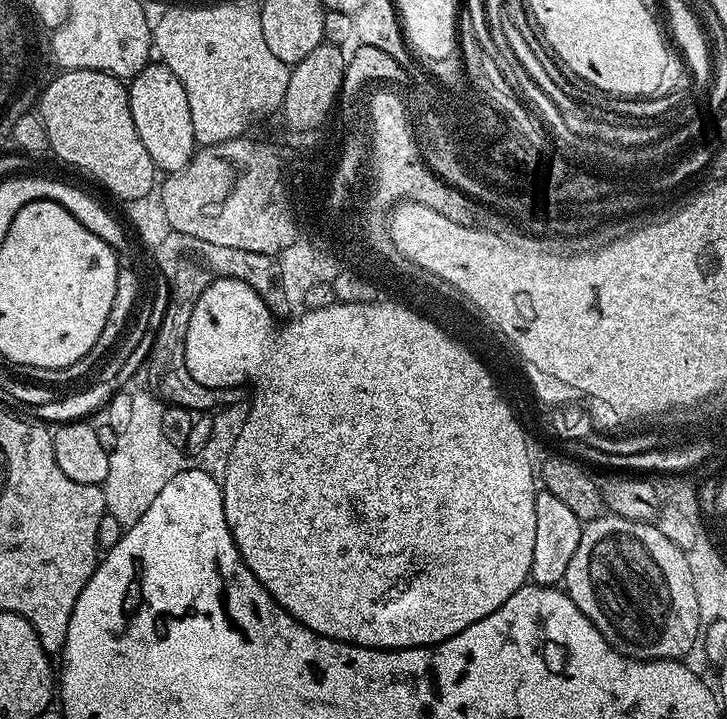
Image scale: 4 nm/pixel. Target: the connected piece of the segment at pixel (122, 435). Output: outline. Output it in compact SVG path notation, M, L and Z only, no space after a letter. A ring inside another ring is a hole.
M140 364L130 378L132 384L128 386L131 401L131 419L129 425L124 431L117 433L116 441L108 453L108 461L110 462L107 476L103 482L104 503L105 509L114 517L118 518L121 524L129 521L130 515L127 512L132 512L135 517L140 516L143 512L158 498L158 493L178 474L183 467L185 467L186 460L184 460L183 451L174 446L163 433L162 429L162 414L165 409L165 403L154 395L149 386L150 376L148 375L147 367Z

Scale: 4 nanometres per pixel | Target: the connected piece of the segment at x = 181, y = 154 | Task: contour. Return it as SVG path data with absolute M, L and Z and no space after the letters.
M150 62L127 85L130 98L130 114L134 114L134 126L138 126L138 138L146 146L161 173L182 171L197 152L194 138L194 122L190 119L190 102L186 102L186 86L178 82L178 74L162 62Z

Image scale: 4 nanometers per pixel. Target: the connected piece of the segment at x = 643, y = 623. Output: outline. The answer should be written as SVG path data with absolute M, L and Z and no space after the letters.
M601 514L581 527L578 550L566 566L563 591L590 618L614 650L631 660L680 660L698 644L702 634L699 606L694 594L693 565L687 552L666 538L655 523L630 522L630 518Z

